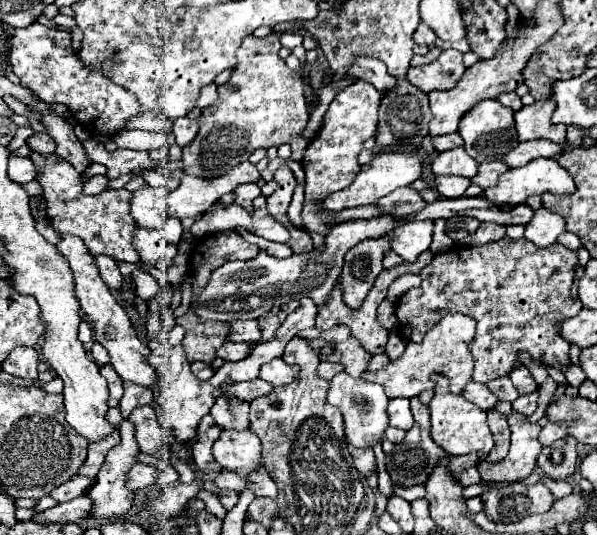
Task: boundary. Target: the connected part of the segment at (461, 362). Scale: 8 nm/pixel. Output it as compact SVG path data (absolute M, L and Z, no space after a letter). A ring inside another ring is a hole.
M449 312L445 318L441 318L423 338L423 342L409 342L405 352L395 360L389 362L383 370L377 372L363 372L361 378L369 380L369 382L377 382L383 384L385 394L389 398L411 398L417 396L423 390L431 390L433 388L433 380L431 374L439 372L449 376L451 380L451 392L453 394L461 394L463 388L471 382L471 374L473 374L473 354L469 350L469 344L475 338L475 328L477 322L475 318L467 316L467 314L459 314L459 312Z

